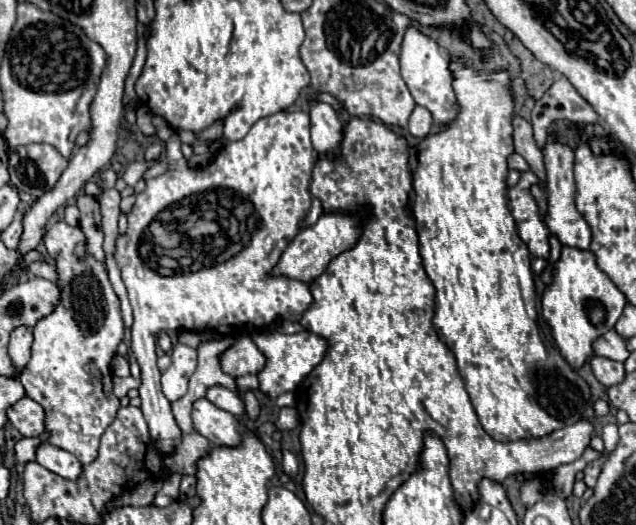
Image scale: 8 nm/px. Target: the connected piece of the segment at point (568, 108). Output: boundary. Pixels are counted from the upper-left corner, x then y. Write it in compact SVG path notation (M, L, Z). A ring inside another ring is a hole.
M565 77L557 79L545 91L545 95L535 101L531 123L539 147L545 145L547 129L557 119L569 119L577 123L595 123L599 119L595 109L577 93L577 89Z

